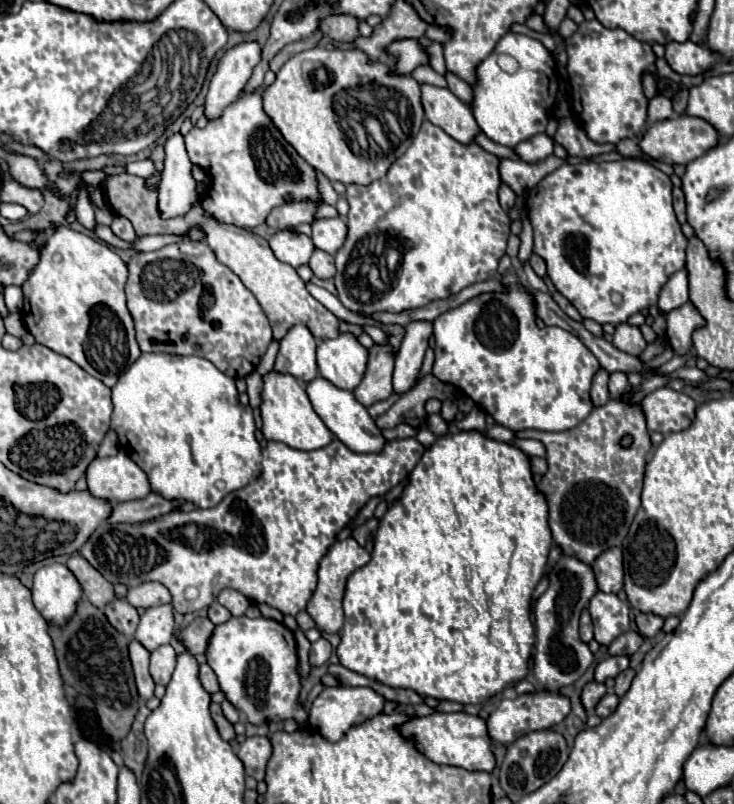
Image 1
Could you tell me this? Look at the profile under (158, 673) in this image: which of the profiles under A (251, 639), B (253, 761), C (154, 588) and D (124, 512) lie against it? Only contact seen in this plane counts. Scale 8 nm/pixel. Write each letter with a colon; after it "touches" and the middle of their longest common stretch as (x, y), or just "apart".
A: apart
B: apart
C: apart
D: apart

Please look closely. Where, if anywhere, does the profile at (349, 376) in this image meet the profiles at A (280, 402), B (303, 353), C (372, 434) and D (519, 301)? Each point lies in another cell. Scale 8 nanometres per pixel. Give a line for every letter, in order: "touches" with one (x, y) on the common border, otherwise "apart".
A: apart
B: touches (316, 358)
C: touches (333, 384)
D: apart

